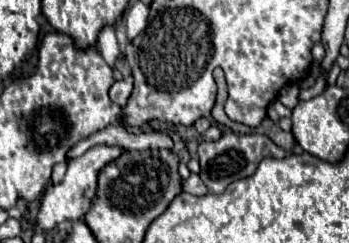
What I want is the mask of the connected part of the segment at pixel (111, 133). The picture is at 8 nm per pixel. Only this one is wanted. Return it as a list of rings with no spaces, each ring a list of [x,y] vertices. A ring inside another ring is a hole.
[[[111,124],[85,140],[77,142],[67,154],[69,158],[83,156],[89,148],[97,144],[107,144],[107,146],[119,146],[125,150],[147,150],[147,148],[173,148],[173,140],[167,132],[141,132],[141,134],[131,134],[119,124]]]

